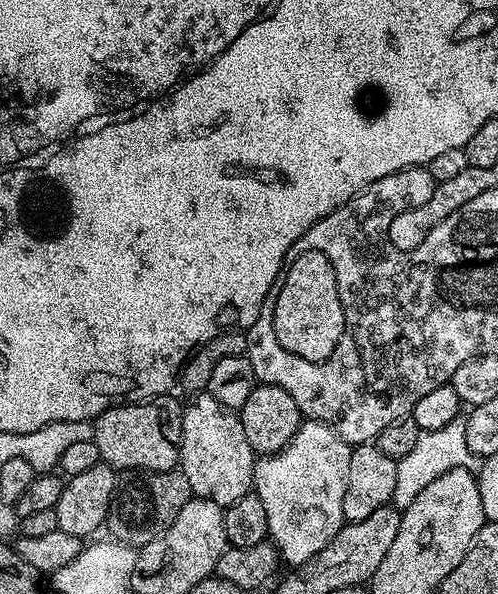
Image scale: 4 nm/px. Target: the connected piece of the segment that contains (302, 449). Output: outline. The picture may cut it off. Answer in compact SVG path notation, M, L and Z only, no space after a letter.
M304 420L299 426L297 435L280 453L269 453L260 456L255 462L255 479L253 491L265 507L265 519L269 519L267 532L280 558L291 567L304 565L317 551L330 545L337 531L345 522L343 504L345 503L345 483L349 479L349 459L352 446L331 426L323 421Z

